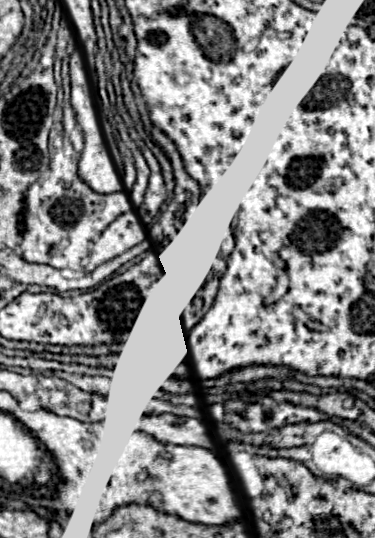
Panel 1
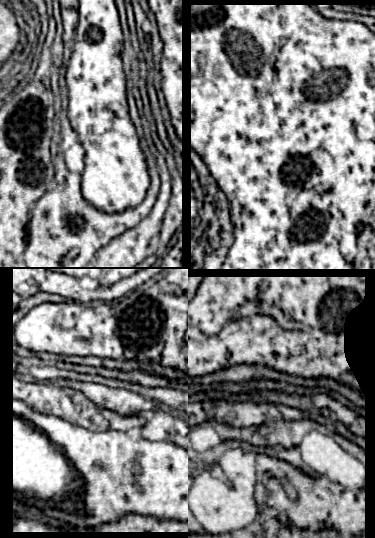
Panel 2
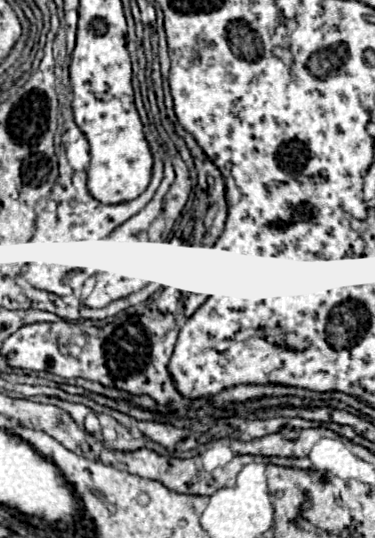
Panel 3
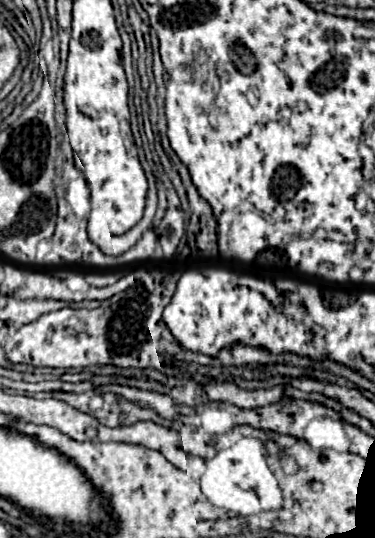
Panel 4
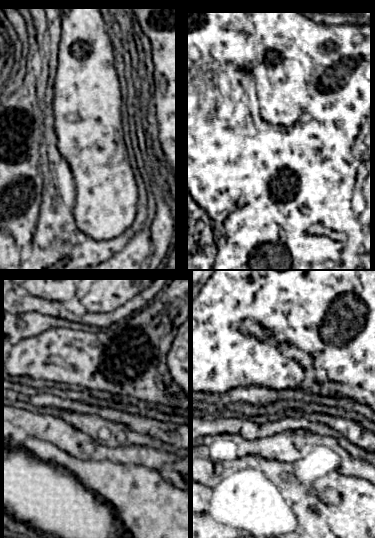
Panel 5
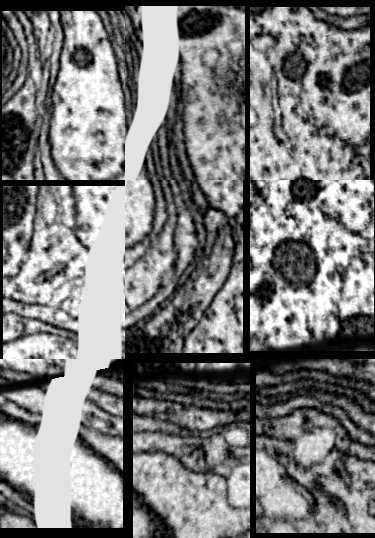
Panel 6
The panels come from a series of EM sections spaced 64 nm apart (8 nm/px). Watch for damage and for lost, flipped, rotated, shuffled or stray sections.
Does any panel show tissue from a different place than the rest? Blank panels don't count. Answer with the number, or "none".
none

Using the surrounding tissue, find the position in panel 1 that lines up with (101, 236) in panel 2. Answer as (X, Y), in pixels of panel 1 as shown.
(95, 224)

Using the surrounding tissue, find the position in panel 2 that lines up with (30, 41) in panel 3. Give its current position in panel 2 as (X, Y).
(24, 49)

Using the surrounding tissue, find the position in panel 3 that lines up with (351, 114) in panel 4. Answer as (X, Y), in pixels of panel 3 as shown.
(356, 94)

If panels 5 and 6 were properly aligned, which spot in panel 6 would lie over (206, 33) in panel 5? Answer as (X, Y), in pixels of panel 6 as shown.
(230, 37)

